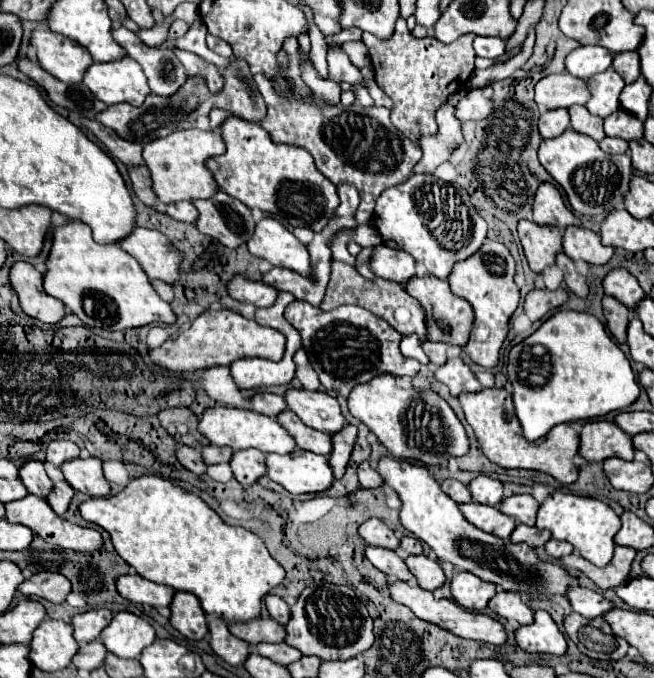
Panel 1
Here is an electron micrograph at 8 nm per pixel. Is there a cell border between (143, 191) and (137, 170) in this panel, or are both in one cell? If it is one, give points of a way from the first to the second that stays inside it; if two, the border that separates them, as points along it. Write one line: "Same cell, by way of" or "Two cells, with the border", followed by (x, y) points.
Same cell, by way of (139, 181)

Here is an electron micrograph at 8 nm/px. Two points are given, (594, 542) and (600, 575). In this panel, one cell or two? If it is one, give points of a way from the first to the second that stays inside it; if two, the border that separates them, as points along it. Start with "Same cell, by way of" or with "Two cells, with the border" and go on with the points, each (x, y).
Two cells, with the border (573, 552), (578, 552), (584, 559), (598, 567), (605, 567), (612, 560), (617, 546)

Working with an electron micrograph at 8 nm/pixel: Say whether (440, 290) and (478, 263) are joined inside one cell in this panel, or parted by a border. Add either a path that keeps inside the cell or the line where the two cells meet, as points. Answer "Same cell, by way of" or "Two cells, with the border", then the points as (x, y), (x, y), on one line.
Two cells, with the border (447, 280), (451, 290), (459, 298), (466, 299), (473, 307), (475, 313), (469, 341), (466, 343), (466, 346), (458, 349)

